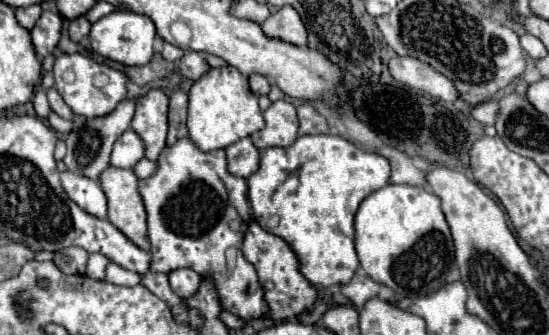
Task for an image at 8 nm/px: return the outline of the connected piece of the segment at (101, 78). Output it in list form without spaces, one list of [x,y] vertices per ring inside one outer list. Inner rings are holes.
[[[62,53],[60,57],[56,57],[54,79],[56,79],[56,89],[60,91],[66,105],[76,115],[84,115],[90,119],[104,117],[104,115],[112,113],[112,109],[116,109],[116,105],[120,101],[124,101],[128,95],[128,91],[126,91],[128,77],[122,71],[116,71],[116,69],[102,65],[102,63],[96,63],[94,59],[84,57],[80,53],[74,53],[74,55]]]

